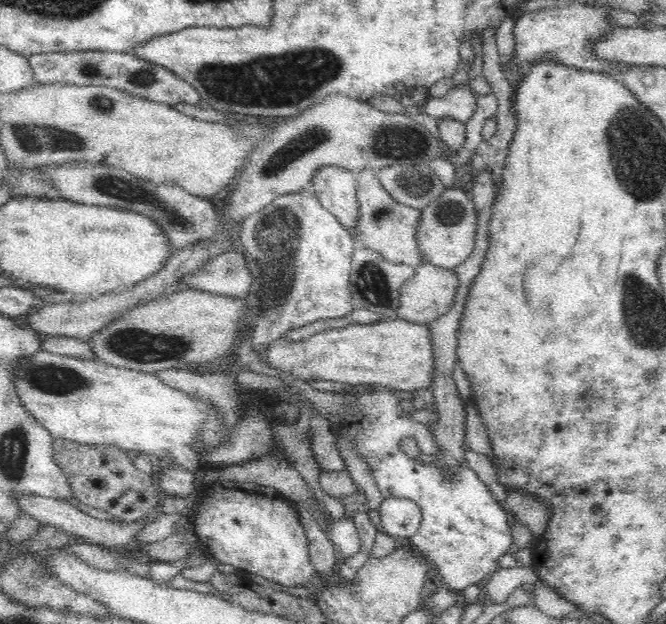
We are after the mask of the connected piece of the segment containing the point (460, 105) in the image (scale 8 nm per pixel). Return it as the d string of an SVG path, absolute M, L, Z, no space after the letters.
M468 85L454 86L444 97L431 96L420 104L419 113L428 114L435 119L447 116L460 123L466 123L476 110L477 97L478 94L474 94Z

